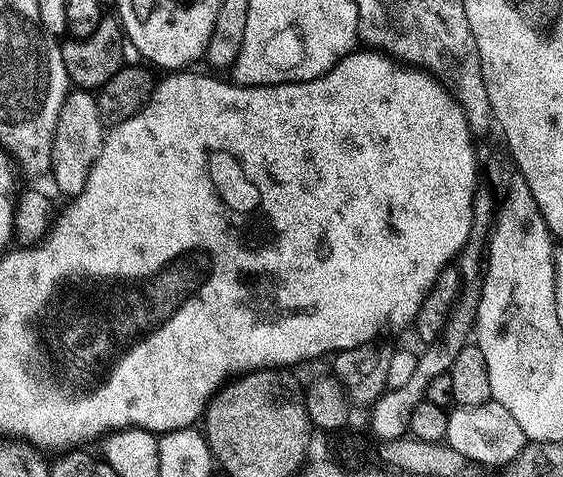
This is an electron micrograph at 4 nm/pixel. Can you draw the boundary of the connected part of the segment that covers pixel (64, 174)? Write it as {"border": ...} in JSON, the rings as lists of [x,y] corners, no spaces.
{"border":[[[72,89],[67,95],[65,104],[61,104],[51,149],[49,174],[50,177],[55,177],[55,186],[61,193],[74,196],[82,192],[89,172],[103,147],[104,133],[105,127],[98,116],[95,94],[89,90]]]}

